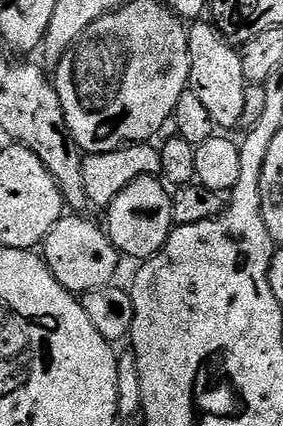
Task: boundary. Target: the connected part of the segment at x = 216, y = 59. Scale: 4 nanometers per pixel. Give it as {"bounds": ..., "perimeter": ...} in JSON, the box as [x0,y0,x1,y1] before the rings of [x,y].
{"bounds":[188,21,247,128],"perimeter":[[[197,21],[188,28],[189,33],[189,86],[199,97],[203,109],[211,113],[214,128],[237,127],[243,117],[247,80],[242,71],[241,52],[230,43],[212,22]]]}

